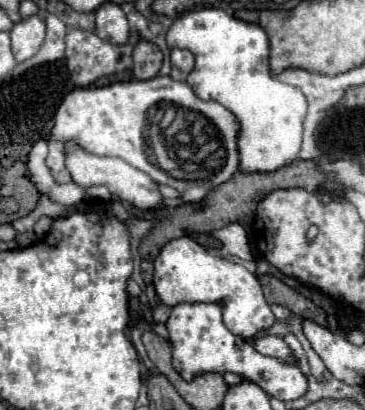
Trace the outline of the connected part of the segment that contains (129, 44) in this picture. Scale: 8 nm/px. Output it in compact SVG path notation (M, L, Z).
M70 29L66 35L66 65L70 79L76 85L90 85L102 75L110 75L116 71L124 71L132 65L132 49L140 41L138 31L130 31L130 37L124 45L112 45L100 39L94 31L82 31L82 29Z

